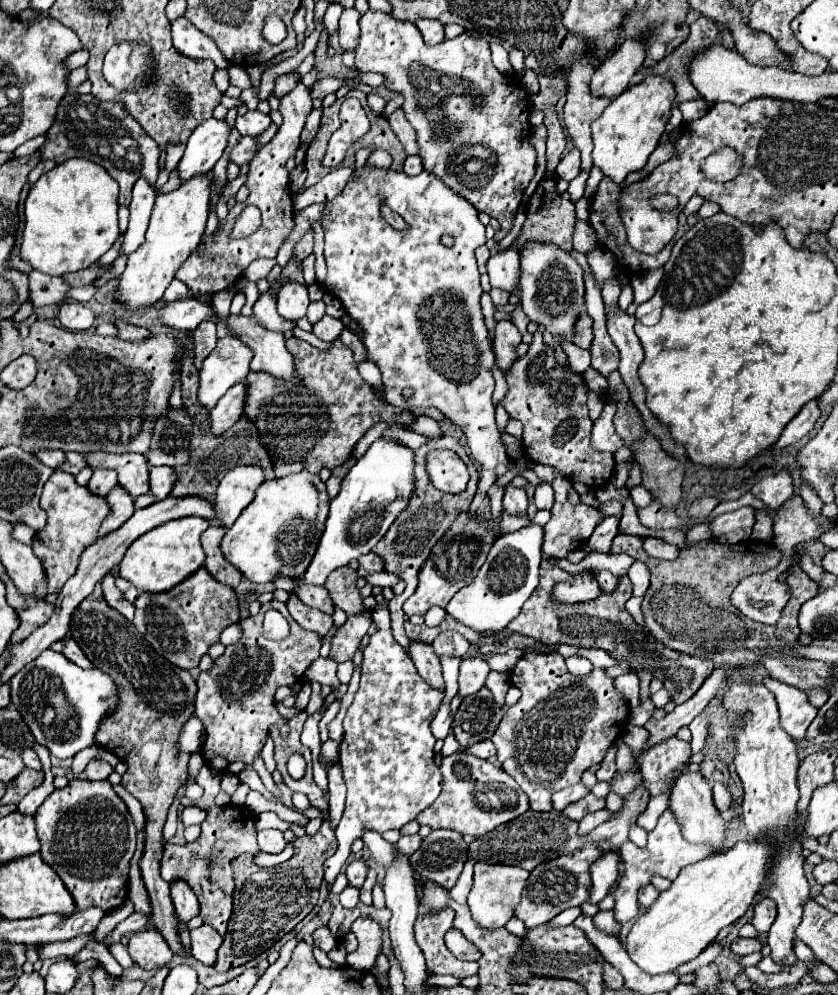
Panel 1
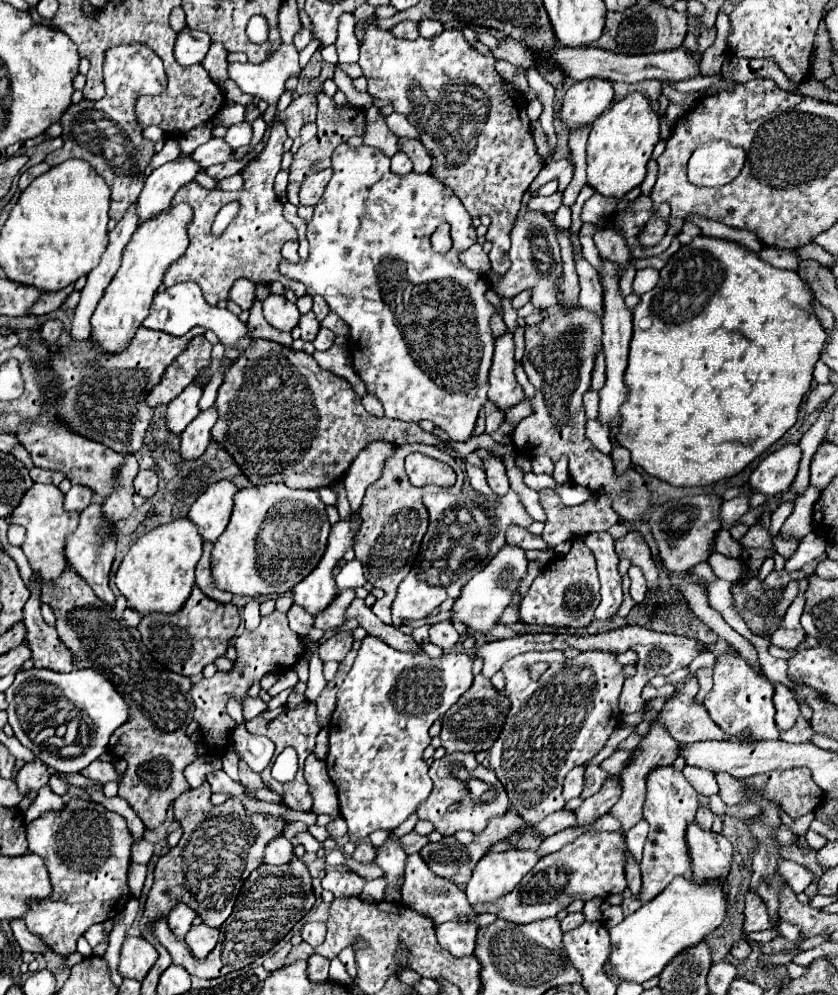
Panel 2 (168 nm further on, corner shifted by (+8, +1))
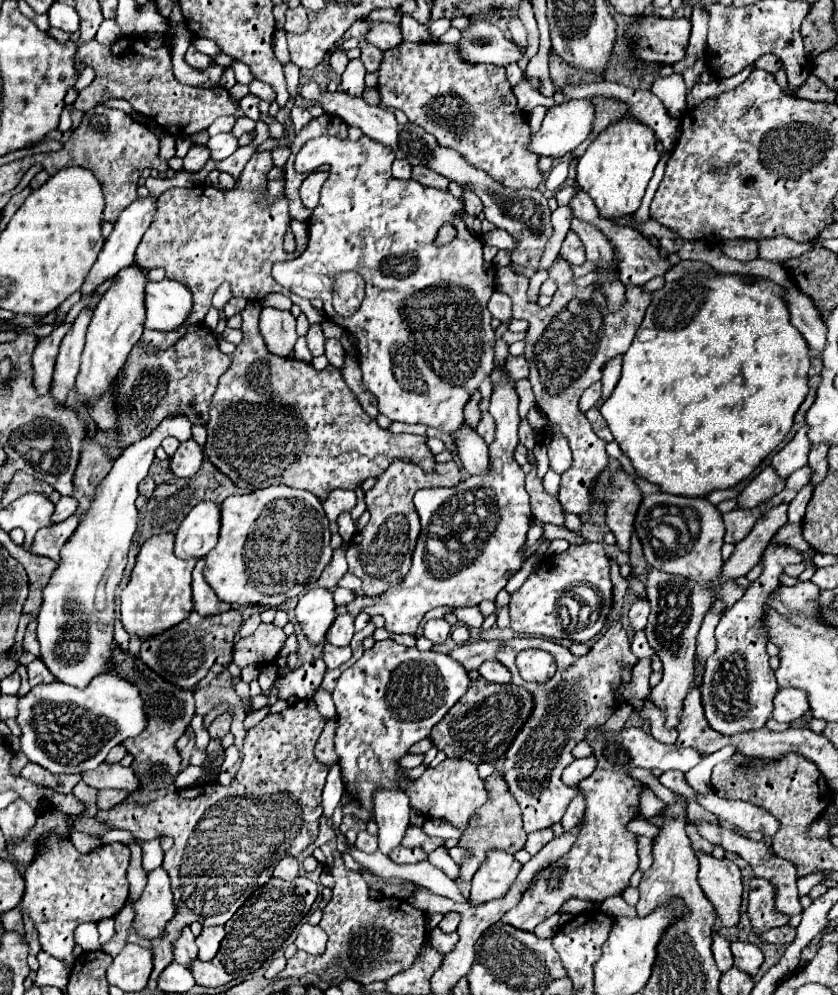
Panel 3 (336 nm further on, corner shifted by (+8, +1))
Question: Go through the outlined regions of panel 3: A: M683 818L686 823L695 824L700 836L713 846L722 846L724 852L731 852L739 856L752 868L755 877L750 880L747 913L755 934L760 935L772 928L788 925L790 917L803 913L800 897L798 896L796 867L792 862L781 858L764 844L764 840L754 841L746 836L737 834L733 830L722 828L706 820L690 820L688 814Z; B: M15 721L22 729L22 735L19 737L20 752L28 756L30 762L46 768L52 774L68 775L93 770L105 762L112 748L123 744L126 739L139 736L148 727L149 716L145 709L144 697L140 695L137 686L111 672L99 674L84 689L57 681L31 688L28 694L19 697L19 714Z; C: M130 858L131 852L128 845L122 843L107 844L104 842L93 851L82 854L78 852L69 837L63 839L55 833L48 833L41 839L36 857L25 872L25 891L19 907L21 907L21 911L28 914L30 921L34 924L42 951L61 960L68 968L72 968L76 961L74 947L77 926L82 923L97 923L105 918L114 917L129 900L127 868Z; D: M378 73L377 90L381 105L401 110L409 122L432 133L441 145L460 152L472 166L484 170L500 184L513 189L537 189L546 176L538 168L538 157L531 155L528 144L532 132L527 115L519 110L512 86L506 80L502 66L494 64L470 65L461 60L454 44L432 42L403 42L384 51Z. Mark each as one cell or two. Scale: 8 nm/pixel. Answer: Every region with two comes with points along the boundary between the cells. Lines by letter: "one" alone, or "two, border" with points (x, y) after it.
A: two, border (755, 877), (764, 877), (771, 882), (776, 890), (775, 907), (783, 914), (790, 916)
B: one
C: one
D: one

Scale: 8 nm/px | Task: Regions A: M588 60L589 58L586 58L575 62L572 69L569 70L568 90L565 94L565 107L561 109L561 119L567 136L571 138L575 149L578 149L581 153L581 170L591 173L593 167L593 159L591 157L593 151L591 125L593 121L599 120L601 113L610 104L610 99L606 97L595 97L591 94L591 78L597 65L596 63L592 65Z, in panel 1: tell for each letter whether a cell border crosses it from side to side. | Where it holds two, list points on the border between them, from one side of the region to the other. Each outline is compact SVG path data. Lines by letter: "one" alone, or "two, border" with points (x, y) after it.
A: one

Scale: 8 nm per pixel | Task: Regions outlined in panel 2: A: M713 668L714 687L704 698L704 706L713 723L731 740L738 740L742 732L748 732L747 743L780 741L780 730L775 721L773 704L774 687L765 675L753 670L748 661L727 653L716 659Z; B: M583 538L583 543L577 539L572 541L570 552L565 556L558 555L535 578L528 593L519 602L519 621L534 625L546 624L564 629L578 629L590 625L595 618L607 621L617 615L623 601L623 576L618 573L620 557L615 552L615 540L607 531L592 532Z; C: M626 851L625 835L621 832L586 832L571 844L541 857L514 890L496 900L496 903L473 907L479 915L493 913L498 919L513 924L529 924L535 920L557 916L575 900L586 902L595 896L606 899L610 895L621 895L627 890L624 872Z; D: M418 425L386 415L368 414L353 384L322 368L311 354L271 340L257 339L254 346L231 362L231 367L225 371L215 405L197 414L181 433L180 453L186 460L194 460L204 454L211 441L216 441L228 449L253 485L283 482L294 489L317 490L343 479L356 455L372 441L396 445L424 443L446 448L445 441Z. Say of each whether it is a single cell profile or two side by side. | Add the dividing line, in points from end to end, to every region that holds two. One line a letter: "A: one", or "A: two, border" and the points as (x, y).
A: one
B: two, border (582, 543), (591, 551), (600, 586), (600, 598), (593, 613), (595, 617)
C: one
D: two, border (215, 405), (217, 420), (210, 432), (210, 437), (213, 440)

